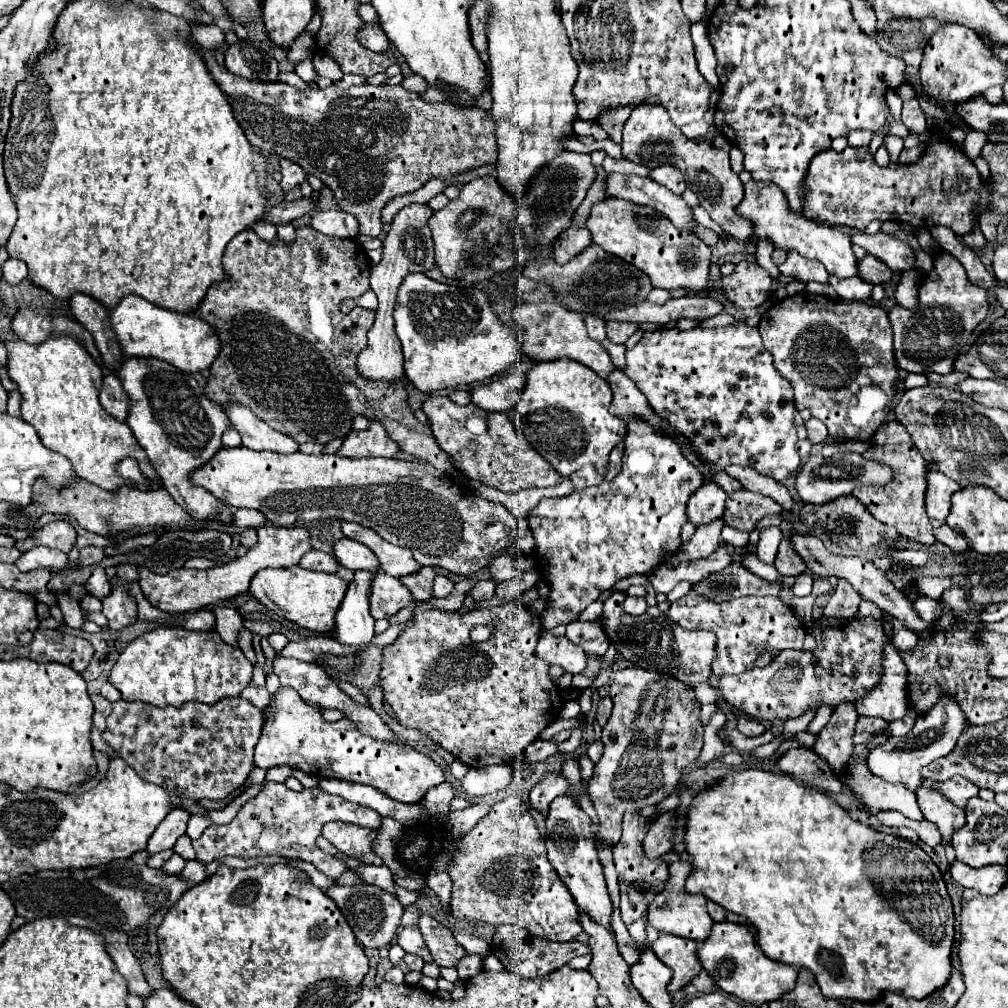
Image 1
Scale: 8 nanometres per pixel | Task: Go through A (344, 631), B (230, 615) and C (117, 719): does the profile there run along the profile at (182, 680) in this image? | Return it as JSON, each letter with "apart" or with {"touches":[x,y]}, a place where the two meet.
{"A":"apart","B":{"touches":[224,640]},"C":{"touches":[178,706]}}

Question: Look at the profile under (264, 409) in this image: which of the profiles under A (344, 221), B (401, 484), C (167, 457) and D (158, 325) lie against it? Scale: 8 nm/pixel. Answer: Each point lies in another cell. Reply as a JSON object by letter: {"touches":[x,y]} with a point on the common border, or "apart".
{"A":{"touches":[331,235]},"B":{"touches":[434,467]},"C":{"touches":[211,400]},"D":{"touches":[214,331]}}

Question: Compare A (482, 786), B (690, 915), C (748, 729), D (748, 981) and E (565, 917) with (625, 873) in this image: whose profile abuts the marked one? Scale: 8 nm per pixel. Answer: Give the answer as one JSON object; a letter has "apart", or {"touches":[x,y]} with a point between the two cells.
{"A":"apart","B":{"touches":[659,892]},"C":"apart","D":"apart","E":"apart"}

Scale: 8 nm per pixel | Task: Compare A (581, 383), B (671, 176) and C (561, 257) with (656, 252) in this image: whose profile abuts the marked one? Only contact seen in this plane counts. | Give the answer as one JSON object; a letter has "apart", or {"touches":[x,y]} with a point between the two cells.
{"A":"apart","B":"apart","C":{"touches":[589,232]}}

